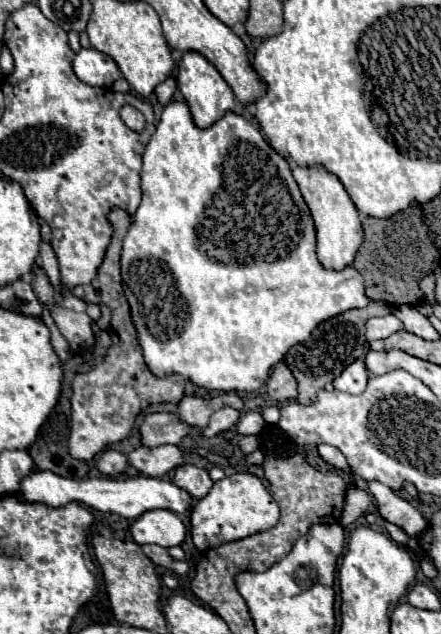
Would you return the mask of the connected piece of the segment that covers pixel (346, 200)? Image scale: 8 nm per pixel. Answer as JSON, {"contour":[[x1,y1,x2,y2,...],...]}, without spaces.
{"contour":[[308,165,308,167,292,167,292,175,296,183,300,185,300,191,304,195,304,201,310,207,316,233,318,233,318,259,326,269,344,269,352,263,360,243,362,243,362,225,356,211,356,205,352,203,350,195,346,193,340,179,326,171,320,165]]}

